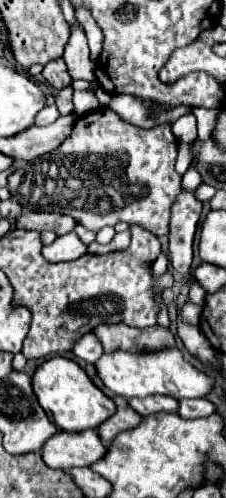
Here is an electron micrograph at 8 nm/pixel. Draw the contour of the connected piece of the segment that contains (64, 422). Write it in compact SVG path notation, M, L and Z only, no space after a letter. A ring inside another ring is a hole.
M65 357L47 359L37 367L33 375L33 391L45 413L53 419L53 423L61 431L97 429L103 421L107 421L115 413L113 399L107 397L99 387L95 387L95 383L75 361Z

